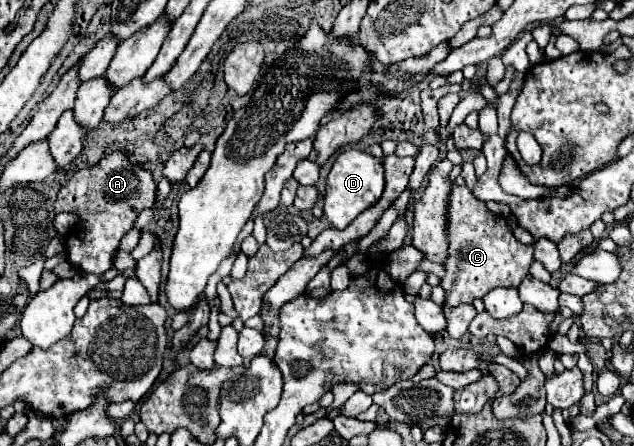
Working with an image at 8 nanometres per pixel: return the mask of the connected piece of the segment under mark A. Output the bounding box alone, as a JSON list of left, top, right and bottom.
[56,151,156,275]

